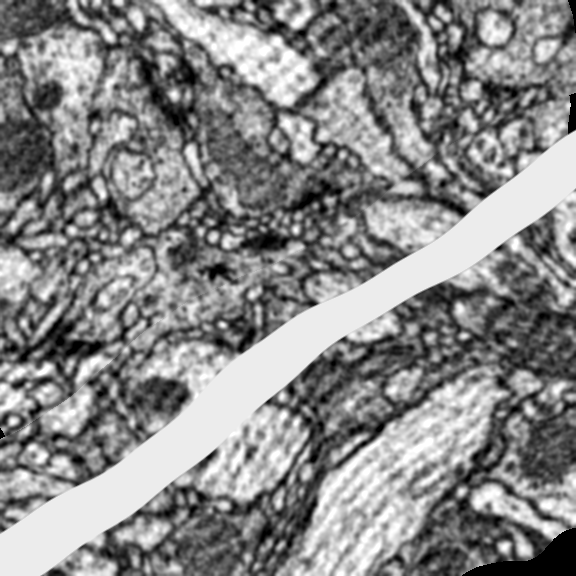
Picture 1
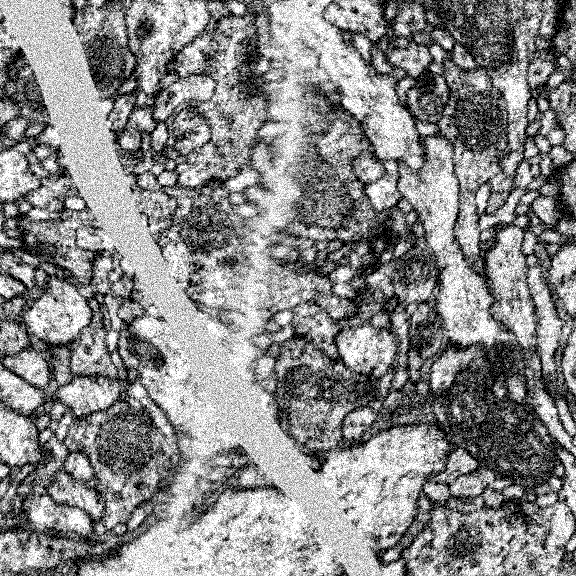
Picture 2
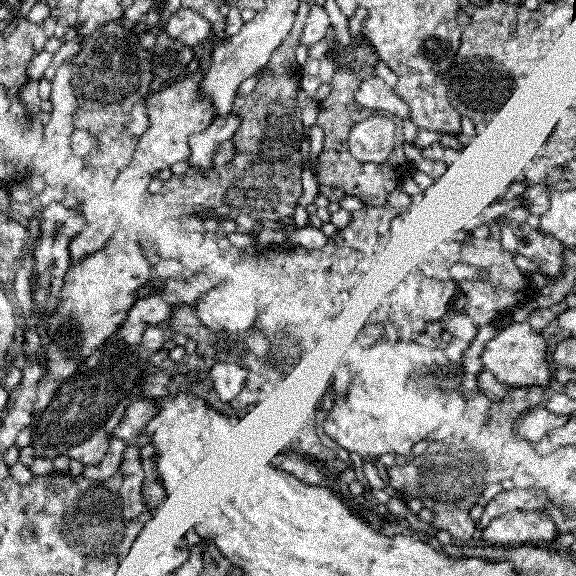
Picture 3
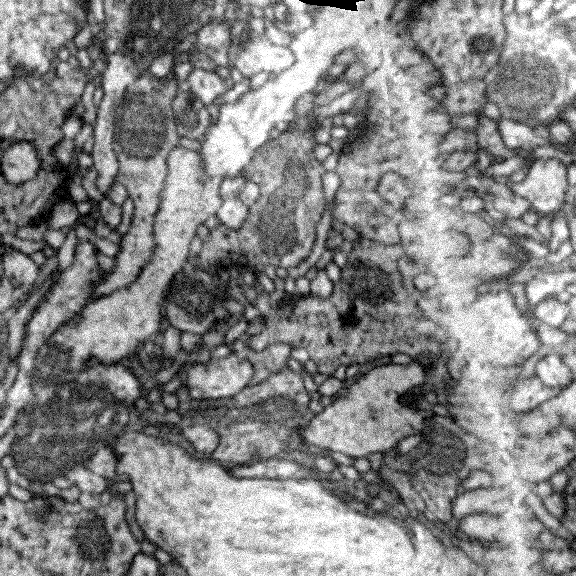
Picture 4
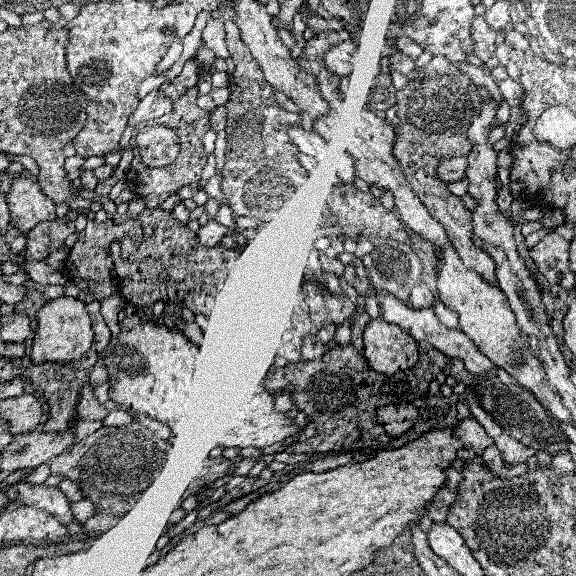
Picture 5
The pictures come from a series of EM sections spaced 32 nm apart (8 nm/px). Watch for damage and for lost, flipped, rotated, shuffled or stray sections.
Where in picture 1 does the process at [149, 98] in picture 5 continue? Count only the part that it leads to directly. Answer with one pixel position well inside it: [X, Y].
[114, 129]

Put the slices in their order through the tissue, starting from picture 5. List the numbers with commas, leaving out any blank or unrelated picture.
5, 3, 1, 4, 2

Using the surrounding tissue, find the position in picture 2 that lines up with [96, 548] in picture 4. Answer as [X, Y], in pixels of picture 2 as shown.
[458, 550]

